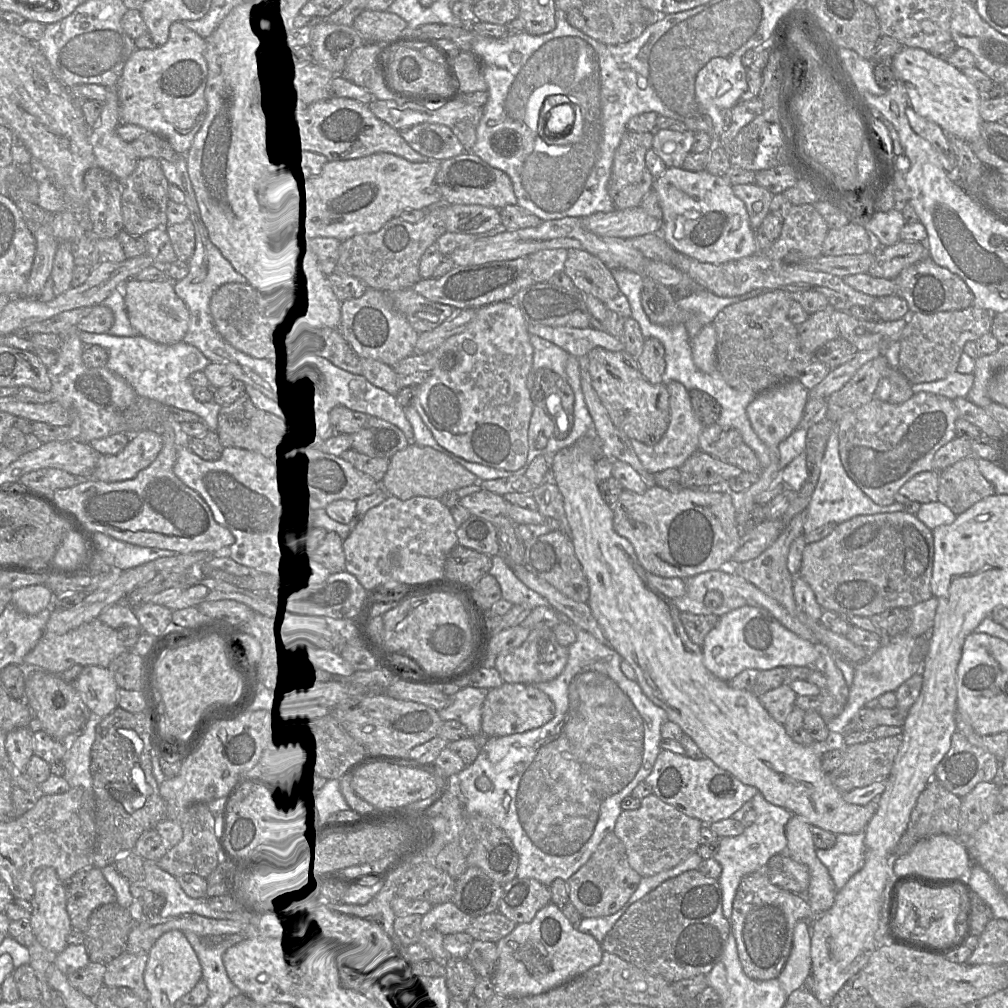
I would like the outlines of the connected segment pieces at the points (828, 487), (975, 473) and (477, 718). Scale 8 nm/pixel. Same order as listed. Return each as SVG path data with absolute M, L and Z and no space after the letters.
M835 426L829 435L825 452L821 460L819 478L806 509L803 534L808 534L828 523L840 524L859 515L893 512L905 512L904 505L898 502L894 502L888 506L877 505L848 476L840 459L839 440Z
M974 456L965 457L939 472L938 501L955 515L993 494L994 486L981 474Z
M467 686L461 688L451 697L451 704L438 710L439 717L444 721L461 722L468 731L468 737L482 733L481 708L489 689Z

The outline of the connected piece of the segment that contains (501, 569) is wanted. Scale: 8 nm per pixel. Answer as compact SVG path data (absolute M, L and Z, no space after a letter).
M500 552L491 558L492 567L488 574L497 579L503 599L512 605L528 605L532 609L539 606L550 606L545 598L528 588L515 576Z

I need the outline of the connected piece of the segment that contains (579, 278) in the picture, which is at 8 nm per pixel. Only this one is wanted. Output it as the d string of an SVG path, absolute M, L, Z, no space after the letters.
M568 249L564 272L579 291L591 294L603 303L620 294L612 270L585 250Z

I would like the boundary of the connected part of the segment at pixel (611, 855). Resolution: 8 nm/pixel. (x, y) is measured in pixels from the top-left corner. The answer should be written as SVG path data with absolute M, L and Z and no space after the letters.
M612 832L568 880L569 901L583 918L601 918L620 910L637 889L641 876L630 866L622 841Z

